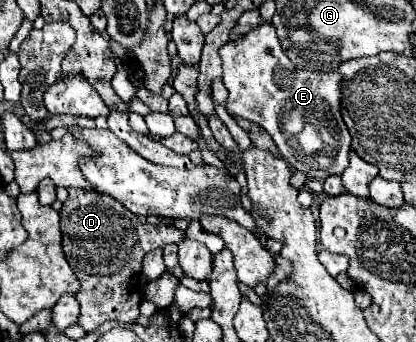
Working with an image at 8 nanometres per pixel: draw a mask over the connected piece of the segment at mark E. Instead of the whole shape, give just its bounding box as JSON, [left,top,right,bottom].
[221,22,351,180]

